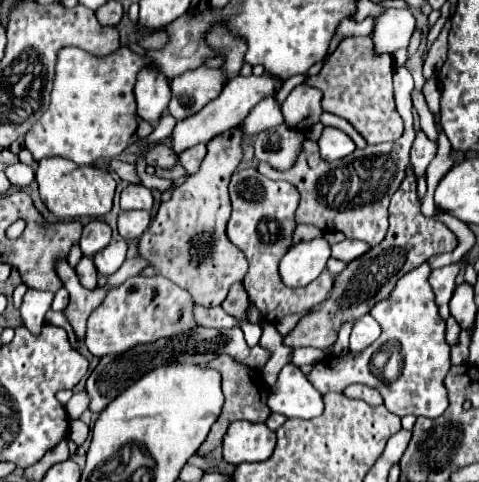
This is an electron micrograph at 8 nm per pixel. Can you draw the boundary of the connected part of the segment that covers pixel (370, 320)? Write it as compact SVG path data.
M369 313L355 322L349 340L349 349L352 352L364 351L380 337L380 325Z

